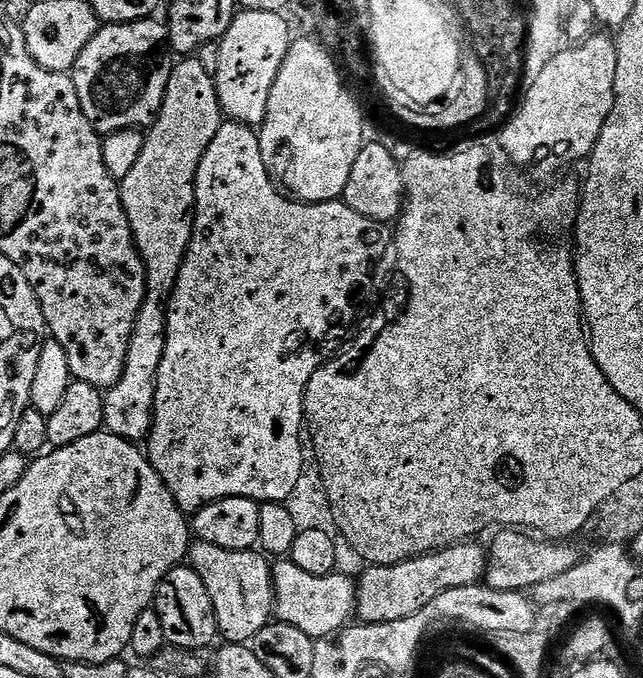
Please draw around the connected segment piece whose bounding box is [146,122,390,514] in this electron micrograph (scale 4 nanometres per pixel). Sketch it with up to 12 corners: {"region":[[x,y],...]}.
{"region":[[221,123],[148,461],[194,514],[288,501],[324,336],[389,242]]}

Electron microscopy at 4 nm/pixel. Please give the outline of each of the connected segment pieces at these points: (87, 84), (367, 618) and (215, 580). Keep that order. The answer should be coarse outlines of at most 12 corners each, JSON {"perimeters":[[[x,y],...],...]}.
{"perimeters":[[[156,18],[105,23],[70,73],[101,134],[147,129],[173,63]],[[457,542],[361,571],[365,624],[418,614],[485,579],[489,553]],[[191,541],[187,563],[214,602],[217,633],[248,644],[273,619],[259,550]]]}

